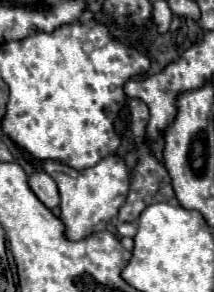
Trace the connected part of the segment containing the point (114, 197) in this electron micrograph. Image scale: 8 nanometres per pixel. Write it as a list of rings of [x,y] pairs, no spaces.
[[[112,154],[102,158],[92,168],[74,170],[56,160],[44,162],[44,170],[54,178],[60,190],[60,218],[66,224],[66,236],[70,240],[80,240],[92,232],[106,230],[112,218],[118,216],[120,206],[126,202],[126,194],[130,188],[130,174],[124,158]]]

